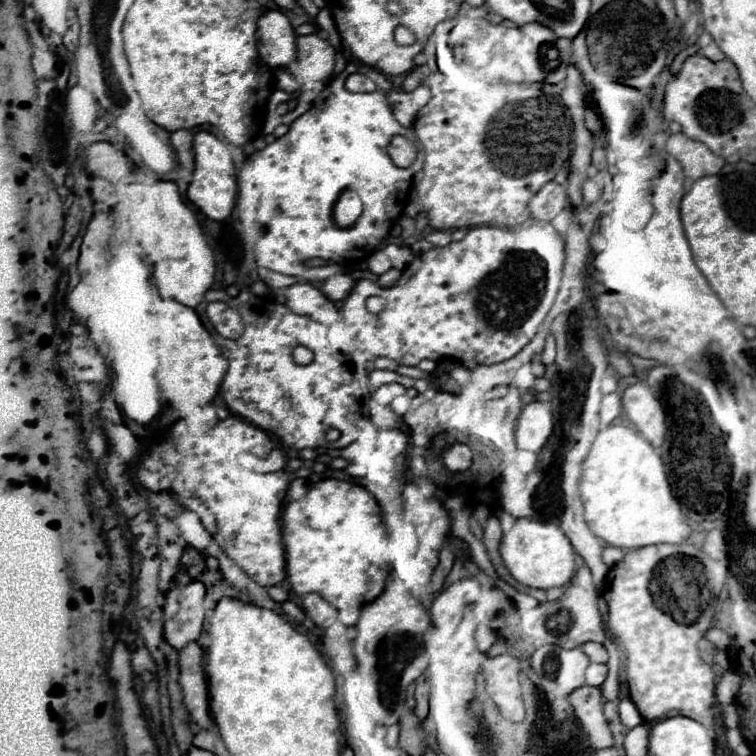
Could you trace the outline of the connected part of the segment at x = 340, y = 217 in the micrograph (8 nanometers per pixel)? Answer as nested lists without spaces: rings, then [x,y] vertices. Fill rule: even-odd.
[[[345,190],[341,194],[341,198],[337,200],[335,204],[335,210],[333,210],[333,218],[339,226],[351,226],[363,212],[363,204],[359,200],[359,196],[351,190]]]

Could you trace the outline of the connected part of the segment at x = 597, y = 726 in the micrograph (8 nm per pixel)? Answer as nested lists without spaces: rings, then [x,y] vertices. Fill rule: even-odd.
[[[577,688],[573,694],[569,694],[569,702],[575,710],[575,716],[583,724],[589,742],[595,750],[611,748],[613,736],[609,730],[609,724],[603,716],[603,694],[599,688]]]

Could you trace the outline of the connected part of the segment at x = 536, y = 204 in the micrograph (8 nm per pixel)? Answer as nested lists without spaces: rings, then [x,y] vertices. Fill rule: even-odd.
[[[551,180],[533,196],[533,200],[529,202],[529,210],[535,220],[551,222],[567,204],[569,202],[567,202],[565,186]]]

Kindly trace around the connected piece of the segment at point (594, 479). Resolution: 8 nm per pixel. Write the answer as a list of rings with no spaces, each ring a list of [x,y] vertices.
[[[615,424],[599,432],[589,456],[583,462],[581,498],[585,504],[585,522],[589,524],[591,532],[605,540],[605,544],[609,546],[635,550],[651,544],[681,544],[691,534],[691,528],[683,518],[681,506],[671,494],[671,486],[667,482],[665,466],[659,452],[641,434],[627,426]]]

